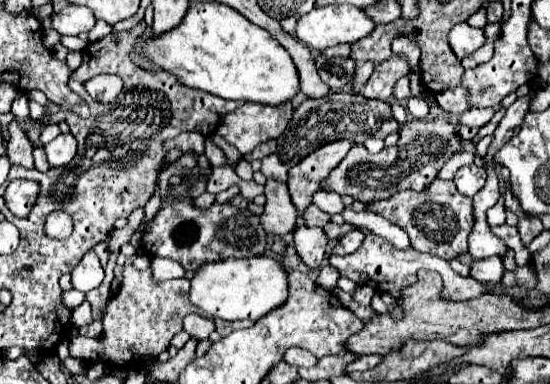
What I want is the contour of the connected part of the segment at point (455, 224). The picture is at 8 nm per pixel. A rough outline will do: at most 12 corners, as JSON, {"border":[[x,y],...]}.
{"border":[[452,180],[366,204],[444,260],[468,250],[472,198]]}

